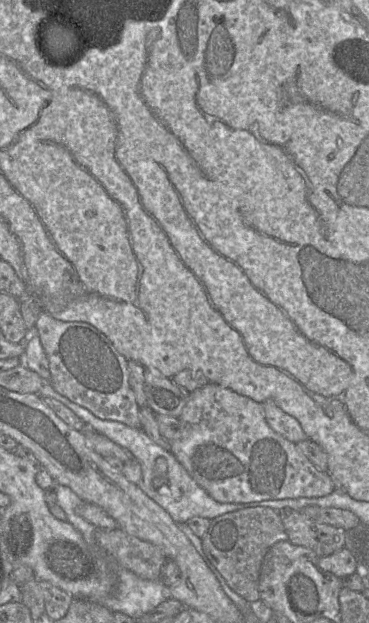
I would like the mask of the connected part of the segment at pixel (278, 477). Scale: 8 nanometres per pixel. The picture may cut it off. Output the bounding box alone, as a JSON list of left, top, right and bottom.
[170,384,336,503]

